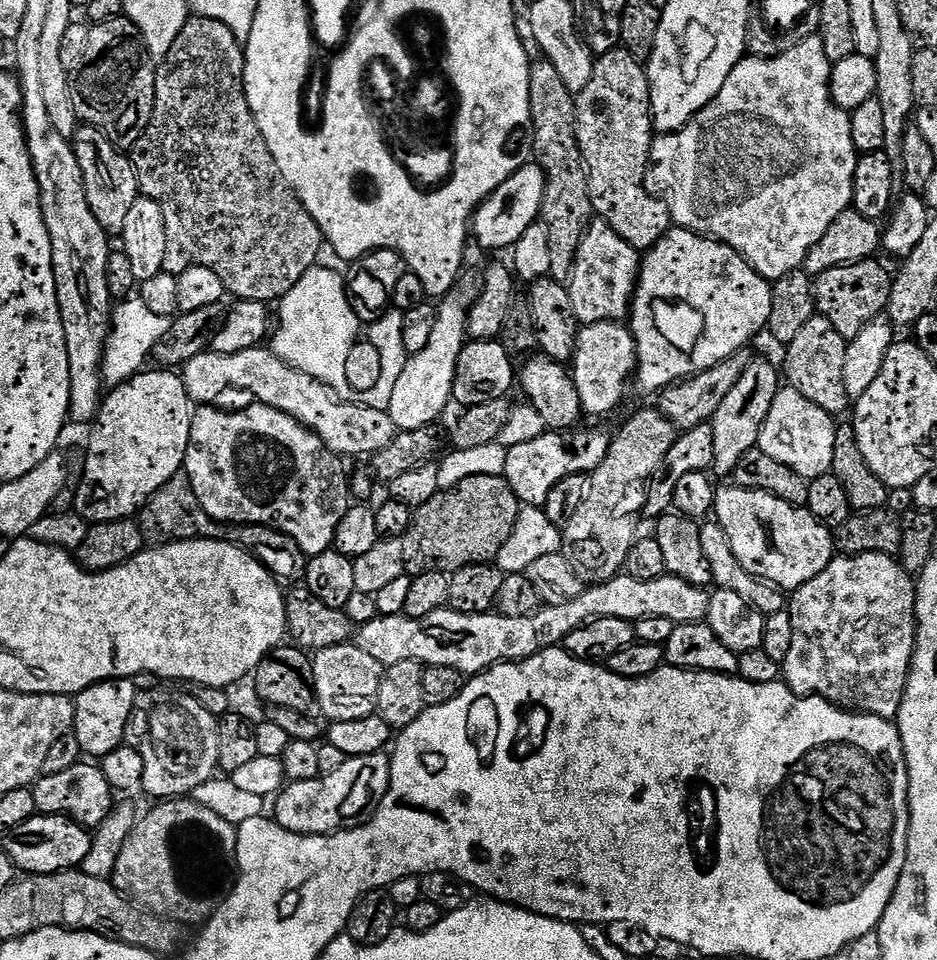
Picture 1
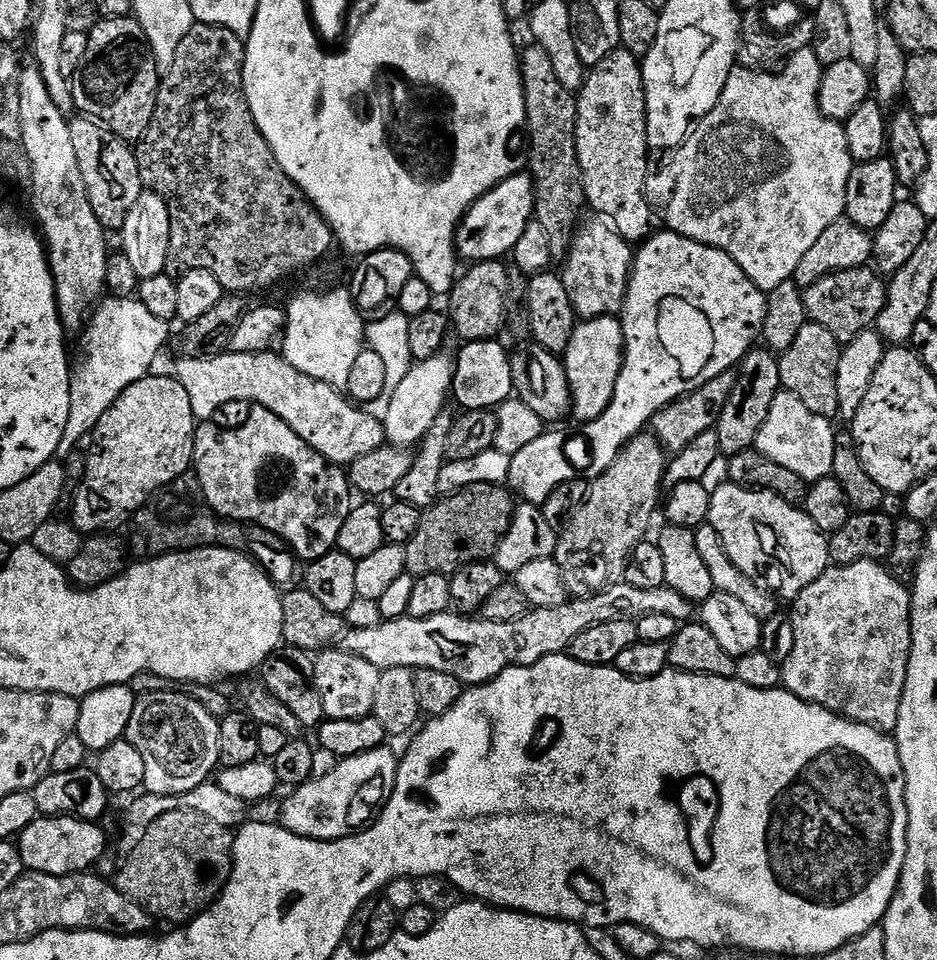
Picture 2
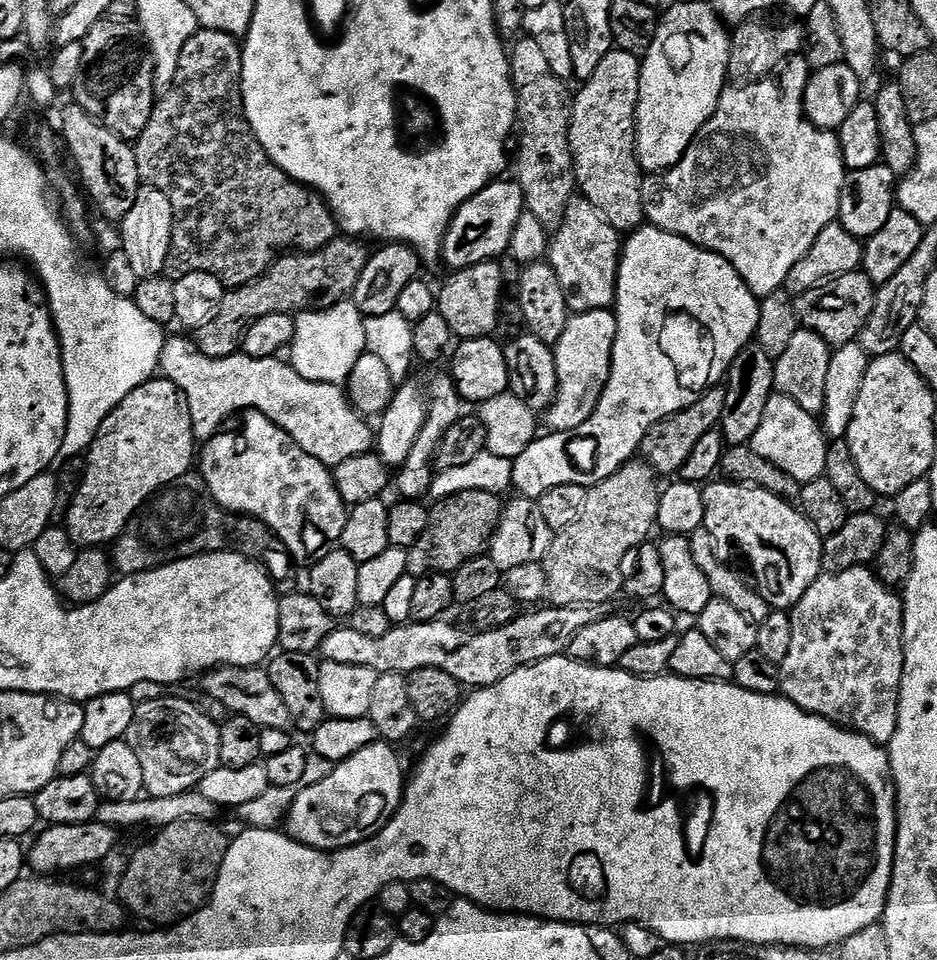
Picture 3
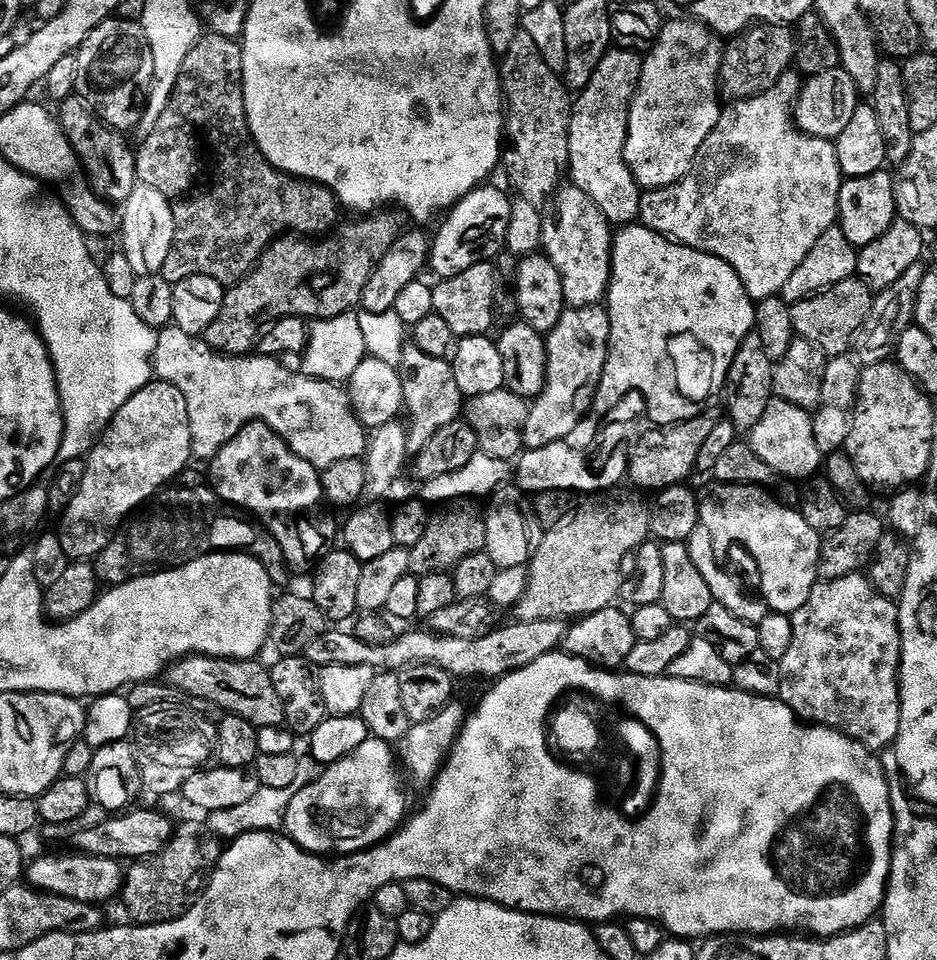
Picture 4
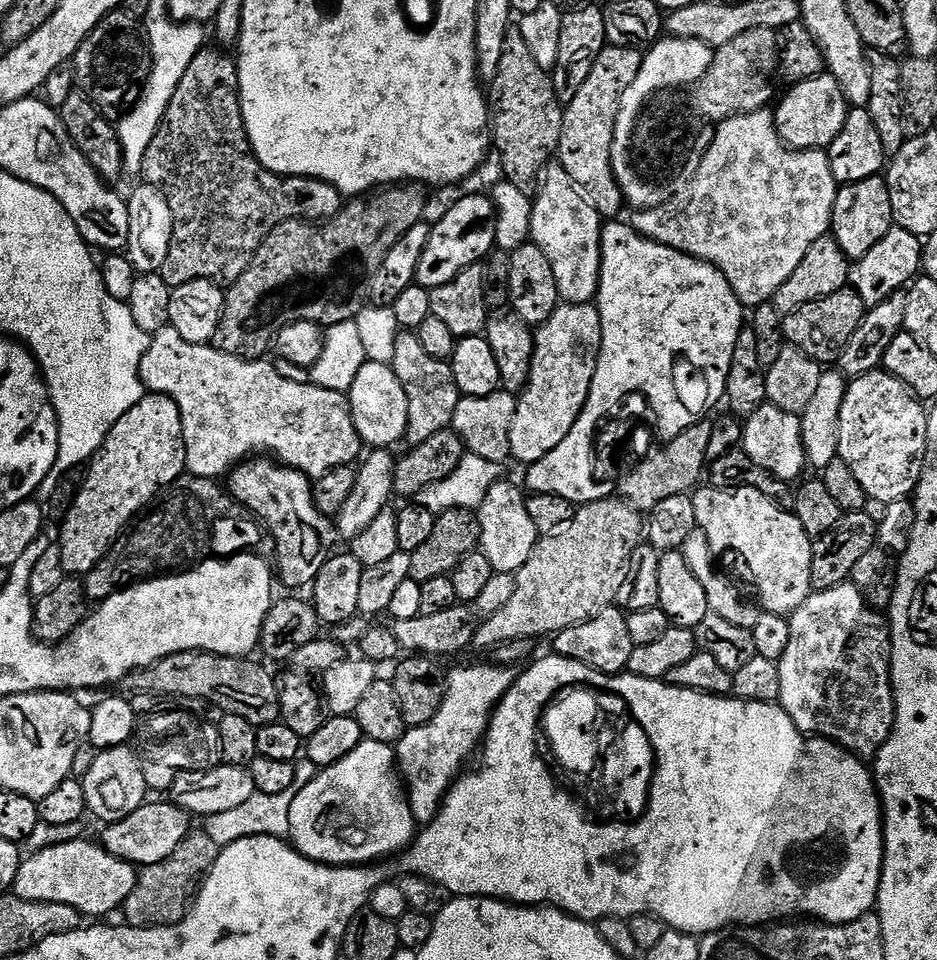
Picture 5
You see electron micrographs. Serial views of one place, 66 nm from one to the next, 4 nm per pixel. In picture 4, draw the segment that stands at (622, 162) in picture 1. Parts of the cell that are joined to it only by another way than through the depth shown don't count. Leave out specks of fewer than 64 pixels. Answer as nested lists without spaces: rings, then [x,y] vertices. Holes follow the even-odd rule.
[[[613,47],[598,62],[598,70],[594,70],[594,78],[575,97],[572,106],[572,116],[568,119],[568,166],[571,183],[576,184],[584,192],[594,198],[594,206],[602,210],[602,214],[613,226],[627,226],[639,217],[640,197],[642,189],[632,177],[631,170],[624,157],[624,147],[628,137],[628,108],[640,87],[640,75],[644,69],[645,57],[638,52],[625,48]]]

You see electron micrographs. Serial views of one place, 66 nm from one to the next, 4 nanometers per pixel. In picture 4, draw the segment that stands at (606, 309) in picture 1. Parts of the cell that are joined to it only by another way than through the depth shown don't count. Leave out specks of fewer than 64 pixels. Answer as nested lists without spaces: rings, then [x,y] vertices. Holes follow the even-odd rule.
[[[568,182],[557,188],[552,204],[552,216],[545,215],[544,229],[542,230],[542,252],[554,262],[554,270],[562,278],[562,294],[568,308],[595,308],[607,297],[608,279],[612,276],[612,237],[613,225],[594,206],[594,198],[584,192],[574,183]]]

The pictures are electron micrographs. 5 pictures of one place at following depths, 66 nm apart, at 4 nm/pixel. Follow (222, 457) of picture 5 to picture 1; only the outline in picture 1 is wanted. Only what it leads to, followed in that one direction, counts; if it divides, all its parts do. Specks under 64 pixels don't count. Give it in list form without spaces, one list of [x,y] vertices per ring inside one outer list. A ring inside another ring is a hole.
[[[268,346],[242,350],[242,354],[218,354],[211,350],[203,352],[183,365],[182,375],[190,398],[197,405],[215,405],[219,401],[216,399],[226,395],[231,388],[236,392],[249,392],[253,401],[290,414],[290,418],[318,434],[329,450],[341,458],[371,458],[377,452],[386,450],[386,446],[394,442],[398,431],[387,411],[361,402],[351,404],[351,399],[337,396],[330,386],[278,358]]]

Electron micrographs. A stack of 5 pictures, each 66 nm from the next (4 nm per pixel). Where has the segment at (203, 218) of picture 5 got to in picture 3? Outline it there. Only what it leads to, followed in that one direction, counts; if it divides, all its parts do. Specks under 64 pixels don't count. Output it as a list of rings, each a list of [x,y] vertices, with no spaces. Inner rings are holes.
[[[209,28],[197,30],[190,38],[190,42],[186,42],[186,46],[182,46],[182,58],[178,58],[178,70],[174,74],[174,82],[157,99],[146,130],[134,144],[138,174],[141,181],[147,187],[162,190],[162,194],[166,194],[166,198],[170,198],[170,206],[172,207],[172,245],[170,246],[170,254],[166,258],[163,275],[173,282],[181,280],[186,274],[205,272],[218,277],[224,284],[225,289],[240,288],[243,284],[249,284],[263,276],[266,269],[274,263],[276,258],[285,255],[289,250],[316,252],[319,248],[325,248],[331,240],[337,239],[338,236],[336,215],[333,214],[328,203],[324,201],[324,197],[319,192],[309,188],[307,184],[300,184],[293,176],[286,174],[272,161],[270,154],[266,154],[262,142],[258,142],[258,138],[248,121],[248,116],[244,113],[244,95],[242,94],[243,65],[244,50],[241,41],[237,37],[226,34],[222,30],[210,30]]]

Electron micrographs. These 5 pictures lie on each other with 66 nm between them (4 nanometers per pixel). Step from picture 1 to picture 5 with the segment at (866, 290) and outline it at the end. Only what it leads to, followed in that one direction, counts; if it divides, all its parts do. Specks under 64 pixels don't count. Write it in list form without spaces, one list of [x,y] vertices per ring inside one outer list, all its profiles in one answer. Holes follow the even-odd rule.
[[[851,286],[838,290],[834,294],[826,294],[826,298],[818,298],[814,302],[806,302],[801,304],[798,310],[787,313],[783,317],[784,322],[784,338],[791,347],[797,348],[799,352],[806,353],[811,360],[815,360],[821,366],[828,366],[831,362],[839,361],[843,354],[844,347],[850,342],[850,338],[854,337],[854,332],[858,330],[860,324],[864,320],[866,313],[866,305],[862,302],[862,298]]]

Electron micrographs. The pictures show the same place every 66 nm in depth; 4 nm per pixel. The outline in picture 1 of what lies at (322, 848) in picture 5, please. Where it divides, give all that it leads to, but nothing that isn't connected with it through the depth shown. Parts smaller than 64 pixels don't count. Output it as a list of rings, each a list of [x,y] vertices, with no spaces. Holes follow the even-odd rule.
[[[384,752],[370,754],[369,756],[353,756],[348,758],[345,765],[339,767],[334,774],[319,775],[312,781],[289,783],[275,797],[276,813],[274,813],[274,819],[286,830],[297,832],[303,836],[329,836],[332,832],[356,828],[360,824],[366,823],[382,802],[382,798],[388,789],[391,773],[392,762]]]

